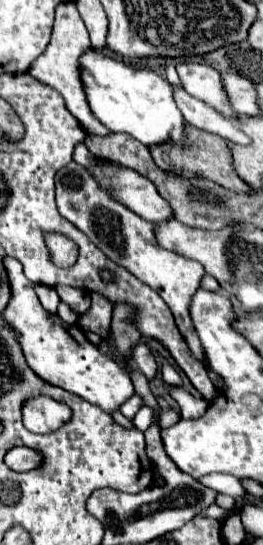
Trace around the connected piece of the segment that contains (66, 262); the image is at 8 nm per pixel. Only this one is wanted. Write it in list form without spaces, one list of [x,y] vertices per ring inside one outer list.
[[[47,233],[45,235],[45,242],[48,250],[50,250],[52,262],[58,268],[68,268],[76,262],[78,246],[70,238],[66,238],[58,233]]]

